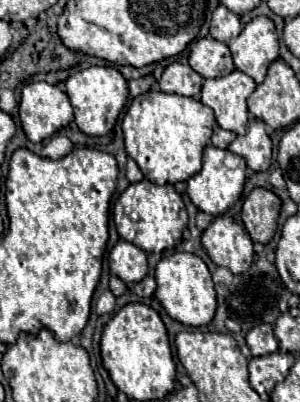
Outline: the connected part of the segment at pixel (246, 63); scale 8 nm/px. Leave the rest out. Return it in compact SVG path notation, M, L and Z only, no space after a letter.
M256 17L228 43L238 71L262 83L268 65L278 57L278 35L272 19Z

